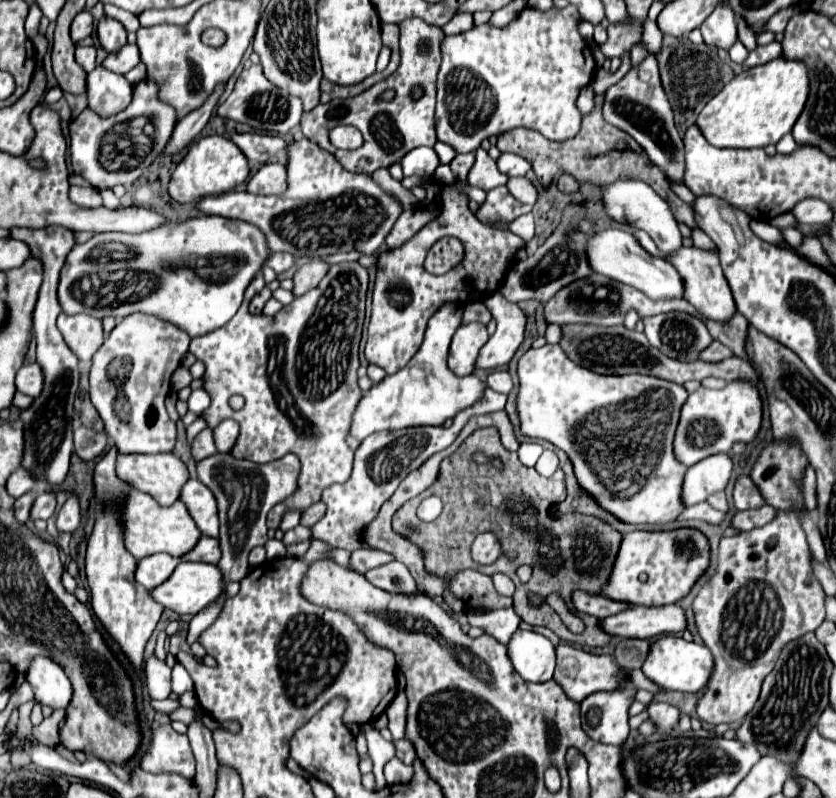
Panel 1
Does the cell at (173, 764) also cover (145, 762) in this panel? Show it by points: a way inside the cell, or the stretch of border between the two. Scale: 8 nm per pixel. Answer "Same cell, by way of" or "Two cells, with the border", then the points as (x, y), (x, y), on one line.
Same cell, by way of (159, 764)

